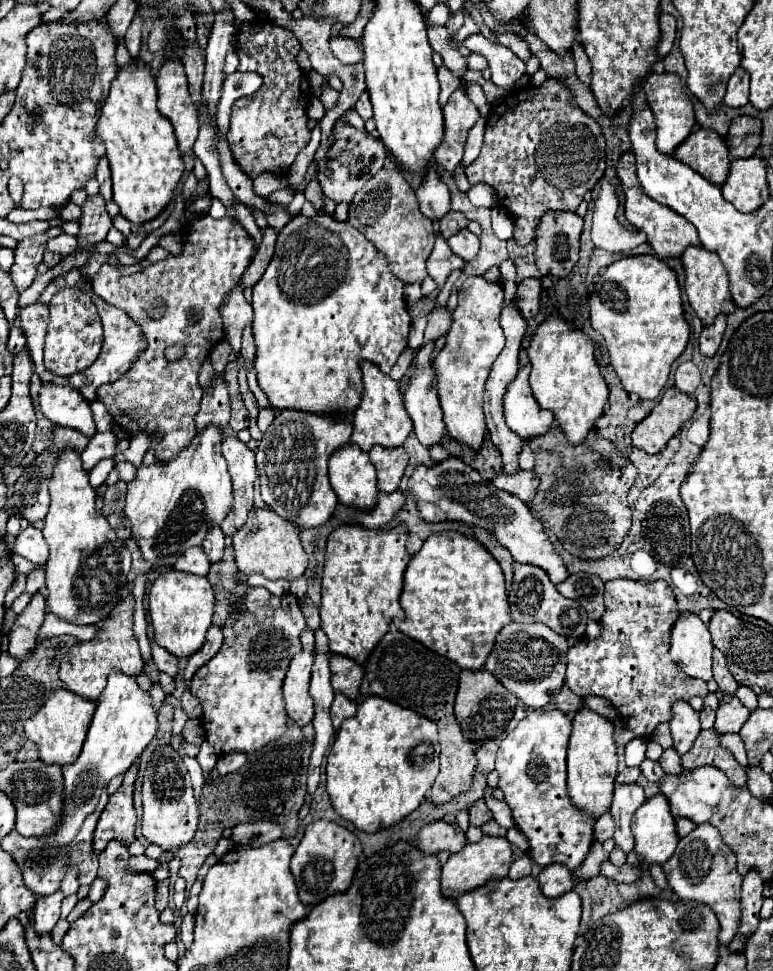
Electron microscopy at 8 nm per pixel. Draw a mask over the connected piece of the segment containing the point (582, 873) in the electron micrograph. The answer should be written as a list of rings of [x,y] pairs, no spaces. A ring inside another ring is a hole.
[[[595,841],[592,844],[586,859],[575,872],[575,882],[588,880],[599,875],[600,866],[602,865],[602,862],[606,860],[608,860],[608,855],[603,851],[602,844]]]

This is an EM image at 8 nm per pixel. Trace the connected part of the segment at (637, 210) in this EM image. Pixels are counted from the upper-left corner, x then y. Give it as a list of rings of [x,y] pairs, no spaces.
[[[624,152],[616,164],[616,176],[618,176],[618,182],[620,182],[620,188],[626,196],[626,218],[628,222],[646,232],[648,236],[648,244],[654,248],[654,252],[660,256],[660,258],[668,258],[668,256],[680,256],[684,252],[686,246],[690,244],[700,244],[698,240],[698,232],[694,226],[690,226],[690,222],[682,220],[680,214],[676,214],[672,208],[664,206],[664,204],[658,204],[656,200],[652,200],[650,196],[646,196],[640,188],[640,182],[636,178],[636,166],[634,166],[634,154],[632,152]]]

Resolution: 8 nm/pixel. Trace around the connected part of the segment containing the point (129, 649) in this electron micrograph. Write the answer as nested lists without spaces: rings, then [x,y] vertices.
[[[128,596],[126,600],[118,602],[118,606],[112,610],[112,614],[104,622],[98,624],[100,628],[104,628],[102,634],[90,640],[88,646],[82,646],[82,644],[74,646],[70,654],[64,656],[62,666],[60,666],[60,678],[66,690],[88,700],[98,700],[102,690],[106,688],[106,678],[110,670],[122,670],[124,674],[130,674],[130,676],[142,674],[144,662],[142,662],[138,642],[132,632],[132,612],[134,612],[134,598]]]

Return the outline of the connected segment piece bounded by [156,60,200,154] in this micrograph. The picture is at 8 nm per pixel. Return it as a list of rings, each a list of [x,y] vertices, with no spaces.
[[[164,62],[162,68],[158,70],[156,76],[156,86],[158,86],[158,110],[172,122],[176,130],[176,140],[178,140],[178,150],[180,154],[192,152],[192,146],[198,136],[198,118],[196,118],[196,108],[190,102],[190,92],[188,92],[188,82],[186,82],[186,72],[182,70],[182,62]]]

